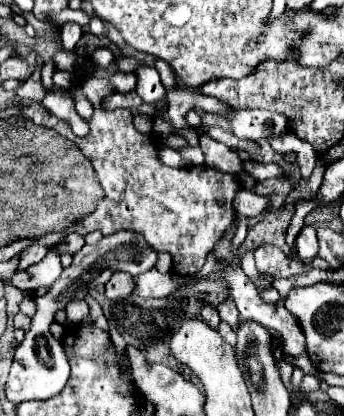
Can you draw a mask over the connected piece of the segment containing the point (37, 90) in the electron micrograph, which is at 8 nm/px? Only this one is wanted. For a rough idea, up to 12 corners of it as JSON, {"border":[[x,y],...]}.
{"border":[[41,68],[17,90],[19,98],[41,102],[45,88],[41,82]]}

